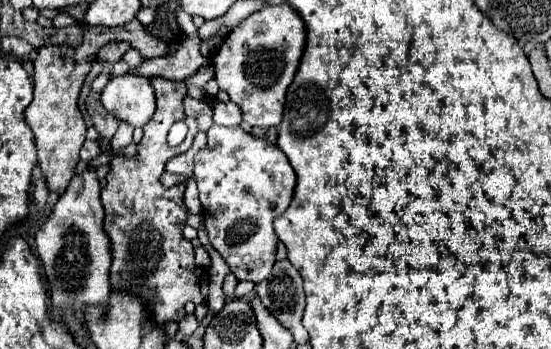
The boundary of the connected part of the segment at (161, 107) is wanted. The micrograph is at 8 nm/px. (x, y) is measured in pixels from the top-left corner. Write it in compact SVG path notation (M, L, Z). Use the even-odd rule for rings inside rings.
M152 78L150 84L156 90L156 112L144 126L144 132L168 132L174 122L186 120L186 124L188 124L186 148L190 148L194 136L198 134L198 122L196 122L196 118L184 114L182 102L188 96L186 84L172 82L166 78Z

